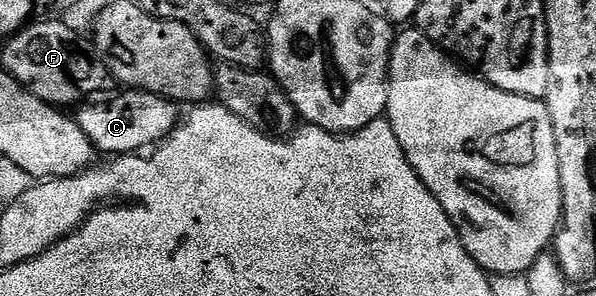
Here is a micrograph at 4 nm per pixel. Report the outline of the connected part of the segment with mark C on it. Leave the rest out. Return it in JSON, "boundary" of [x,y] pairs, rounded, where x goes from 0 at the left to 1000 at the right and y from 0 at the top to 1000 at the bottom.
{"boundary":[[[216,297],[203,314],[210,318],[200,321],[198,331],[185,328],[181,338],[138,355],[128,375],[126,409],[133,432],[139,432],[139,446],[146,446],[146,473],[153,473],[158,510],[169,517],[171,507],[176,527],[228,520],[248,510],[258,486],[275,480],[300,409],[299,348],[245,304]]]}

